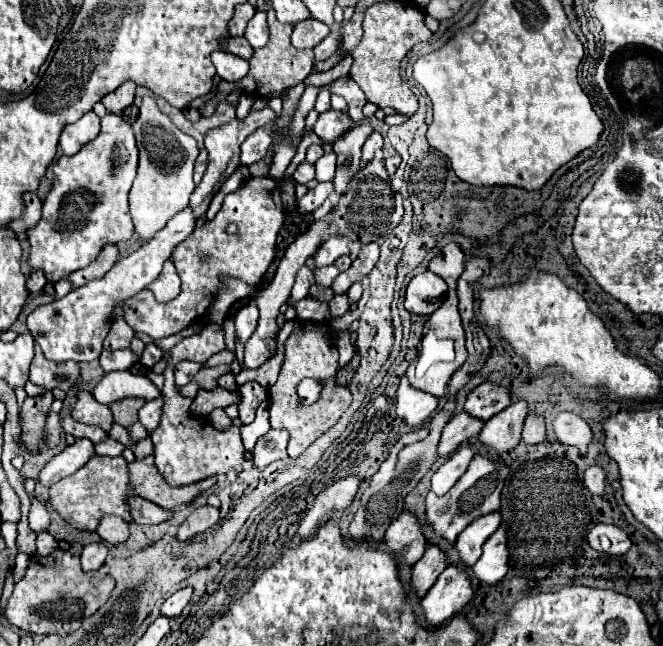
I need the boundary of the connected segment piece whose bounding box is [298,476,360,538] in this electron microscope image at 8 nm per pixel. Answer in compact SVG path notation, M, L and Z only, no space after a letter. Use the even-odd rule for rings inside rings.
M348 476L348 478L342 478L336 484L332 484L328 490L324 490L316 498L316 502L310 508L310 512L306 514L306 518L302 520L302 524L298 528L298 536L300 538L312 536L312 532L332 516L332 512L344 510L346 506L350 506L350 502L354 500L354 494L358 490L358 482L360 482L358 478Z

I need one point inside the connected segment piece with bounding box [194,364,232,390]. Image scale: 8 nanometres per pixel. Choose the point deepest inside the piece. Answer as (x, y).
(207, 378)

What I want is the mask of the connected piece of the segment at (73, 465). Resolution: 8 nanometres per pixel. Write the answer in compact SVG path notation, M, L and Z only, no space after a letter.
M78 438L72 446L66 446L60 454L56 454L40 472L40 482L48 488L54 482L58 482L64 476L74 474L76 470L80 470L84 466L84 462L88 462L94 456L94 442L88 438Z

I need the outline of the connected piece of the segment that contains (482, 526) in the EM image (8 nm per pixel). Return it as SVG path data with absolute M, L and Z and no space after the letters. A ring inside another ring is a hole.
M500 512L486 514L484 518L476 518L476 522L472 526L468 526L468 530L464 530L464 534L460 534L454 548L464 566L470 568L476 564L476 560L482 554L482 544L498 530L498 526L500 526Z

